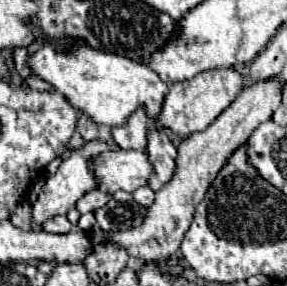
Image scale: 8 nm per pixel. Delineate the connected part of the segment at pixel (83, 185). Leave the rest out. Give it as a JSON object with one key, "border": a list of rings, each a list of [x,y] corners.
{"border":[[[91,141],[91,143],[87,143],[85,147],[71,151],[71,155],[69,155],[67,159],[63,159],[63,163],[59,165],[57,173],[47,179],[47,183],[43,185],[43,191],[39,193],[37,201],[31,205],[31,219],[33,219],[33,223],[43,225],[45,221],[49,221],[49,219],[55,217],[55,215],[67,215],[67,211],[69,211],[71,207],[75,207],[75,203],[77,203],[79,197],[83,197],[87,191],[95,189],[95,187],[97,187],[95,175],[91,175],[91,169],[87,167],[87,163],[89,163],[95,155],[99,155],[99,151],[105,151],[105,149],[111,149],[111,147],[115,147],[115,145],[113,145],[113,143]]]}

